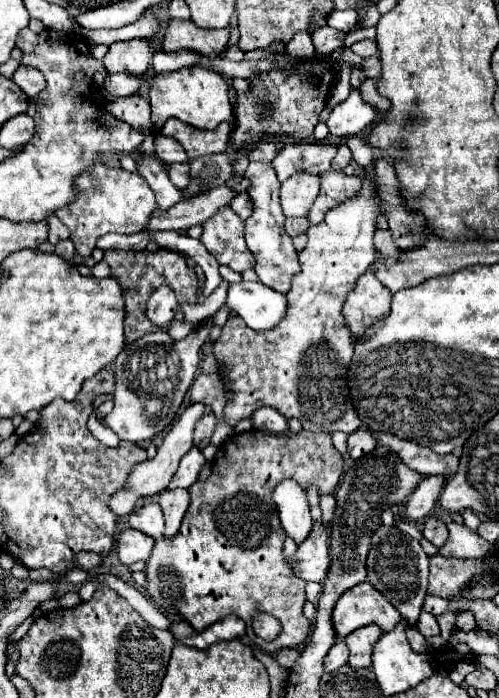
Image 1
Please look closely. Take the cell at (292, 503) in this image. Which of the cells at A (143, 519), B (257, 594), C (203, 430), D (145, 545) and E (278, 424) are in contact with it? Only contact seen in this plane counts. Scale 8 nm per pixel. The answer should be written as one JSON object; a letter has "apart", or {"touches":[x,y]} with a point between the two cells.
{"A":"apart","B":{"touches":[275,504]},"C":"apart","D":"apart","E":"apart"}

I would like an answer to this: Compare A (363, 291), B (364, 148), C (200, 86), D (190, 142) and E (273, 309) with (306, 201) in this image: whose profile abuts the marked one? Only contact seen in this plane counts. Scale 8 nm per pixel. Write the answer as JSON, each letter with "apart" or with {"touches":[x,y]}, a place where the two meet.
{"A":"apart","B":"apart","C":"apart","D":"apart","E":"apart"}

